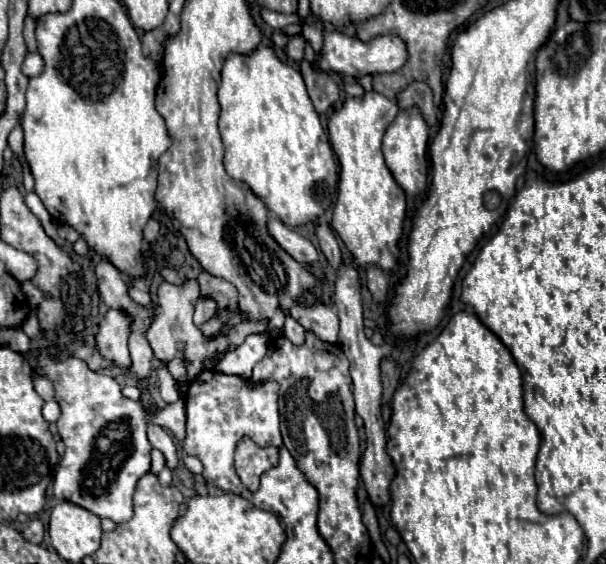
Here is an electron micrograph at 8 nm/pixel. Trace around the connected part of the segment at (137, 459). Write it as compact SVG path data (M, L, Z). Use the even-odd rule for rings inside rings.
M48 355L40 357L38 373L46 375L54 385L54 399L58 401L62 415L56 421L58 433L66 445L56 475L54 495L60 501L76 503L98 517L108 517L114 523L124 523L132 517L132 495L136 483L150 469L152 445L148 441L148 425L160 425L170 429L178 441L184 439L186 409L184 401L148 413L140 403L122 395L120 385L108 377L90 371L84 361L66 357L62 361Z

